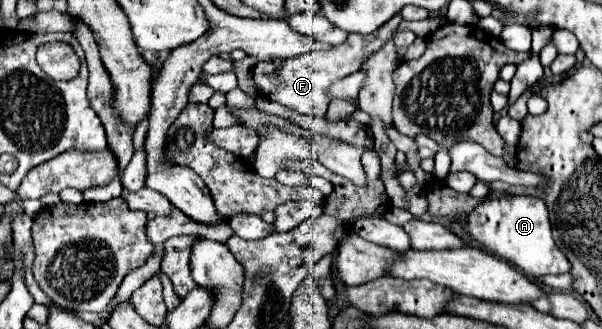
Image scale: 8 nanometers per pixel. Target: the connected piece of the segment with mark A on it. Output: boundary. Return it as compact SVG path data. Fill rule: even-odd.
M508 196L500 200L486 200L468 216L470 236L482 244L484 250L508 260L526 276L540 278L546 274L570 272L570 262L556 246L548 220L546 204L532 196Z

